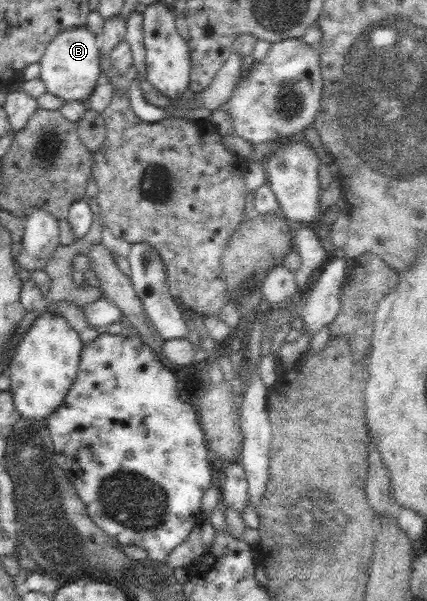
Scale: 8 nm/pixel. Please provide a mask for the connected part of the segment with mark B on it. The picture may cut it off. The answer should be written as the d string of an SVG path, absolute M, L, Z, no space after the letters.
M88 26L60 30L44 51L40 59L40 79L45 83L48 93L57 95L65 101L88 102L96 80L101 76L102 67L100 35L90 31Z

